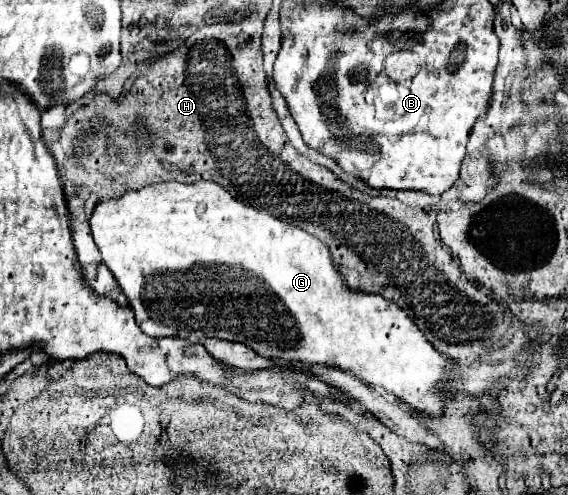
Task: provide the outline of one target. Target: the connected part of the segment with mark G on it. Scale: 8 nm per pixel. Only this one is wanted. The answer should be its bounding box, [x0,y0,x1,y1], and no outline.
[89,180,453,416]

